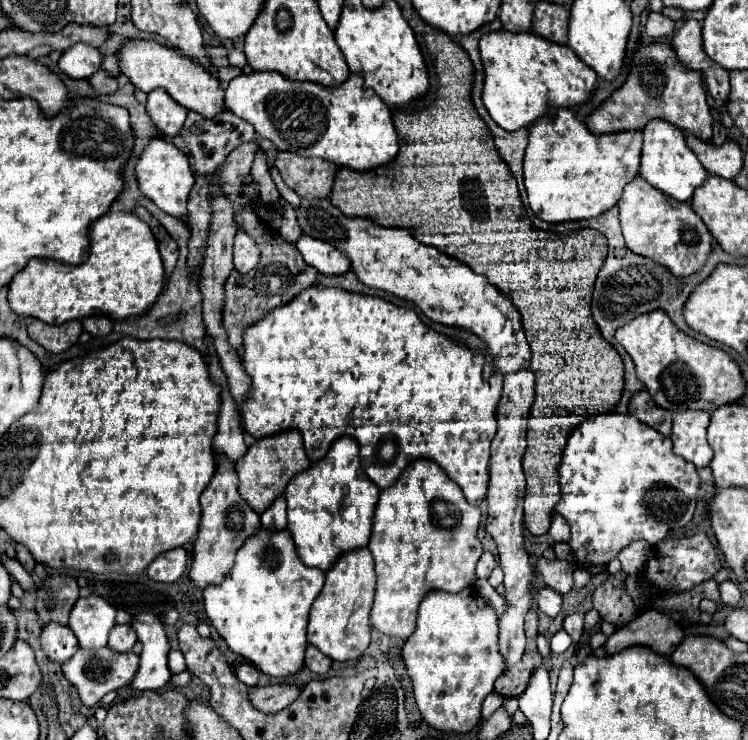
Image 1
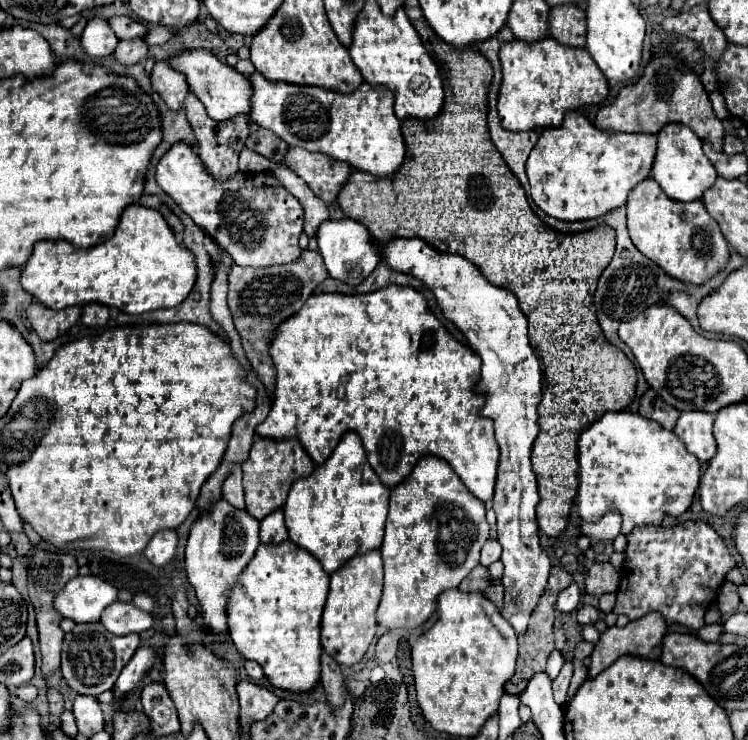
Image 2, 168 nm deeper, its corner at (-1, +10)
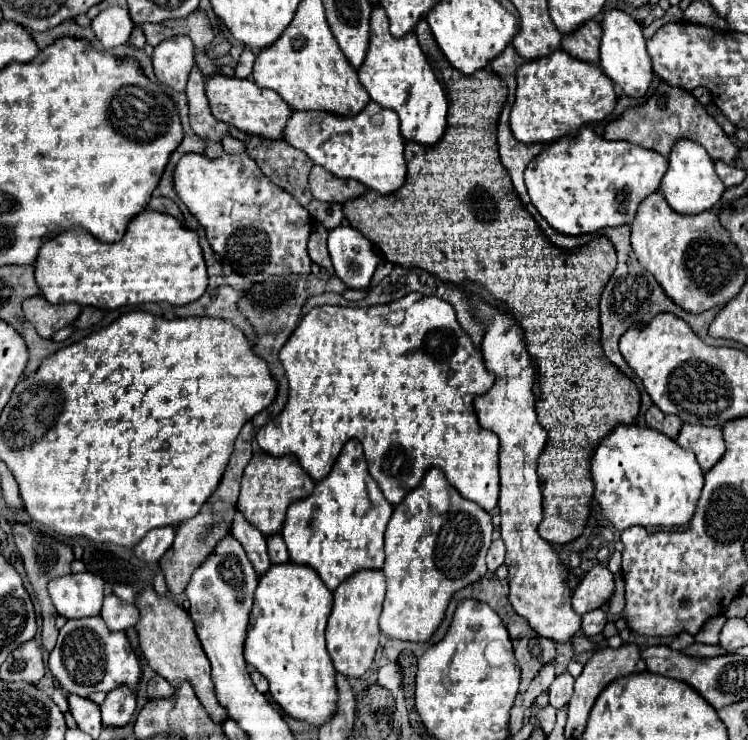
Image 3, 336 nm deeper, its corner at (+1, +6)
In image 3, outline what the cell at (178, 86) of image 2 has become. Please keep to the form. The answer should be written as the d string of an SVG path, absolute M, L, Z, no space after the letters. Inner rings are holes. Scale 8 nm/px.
M189 36L167 38L153 50L153 68L157 80L179 92L185 90L193 64L193 42Z

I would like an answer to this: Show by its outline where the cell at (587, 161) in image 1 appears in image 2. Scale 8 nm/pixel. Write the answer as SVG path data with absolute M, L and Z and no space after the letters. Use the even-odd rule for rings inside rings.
M567 112L565 120L557 128L545 128L539 134L539 142L533 146L527 160L527 176L531 184L533 202L549 216L557 220L587 220L607 214L627 202L629 190L649 176L655 156L655 134L623 134L595 128L583 114Z

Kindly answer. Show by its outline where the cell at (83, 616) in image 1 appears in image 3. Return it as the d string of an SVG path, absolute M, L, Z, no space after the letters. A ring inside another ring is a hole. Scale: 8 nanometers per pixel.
M91 572L65 574L49 582L49 594L65 618L97 616L103 602L103 580Z

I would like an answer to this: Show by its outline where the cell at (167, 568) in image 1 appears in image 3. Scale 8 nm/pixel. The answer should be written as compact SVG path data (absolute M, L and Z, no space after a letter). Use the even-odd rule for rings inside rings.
M159 526L159 528L153 528L149 530L141 542L137 544L135 550L135 556L139 560L145 560L145 562L159 562L159 558L169 550L169 546L173 544L173 538L175 538L175 530L173 526Z

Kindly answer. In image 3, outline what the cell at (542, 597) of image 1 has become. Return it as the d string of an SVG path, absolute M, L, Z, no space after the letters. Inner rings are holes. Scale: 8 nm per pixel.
M597 564L597 572L591 570L583 582L573 592L573 610L577 614L587 614L591 610L597 610L605 606L615 590L613 574L607 566Z

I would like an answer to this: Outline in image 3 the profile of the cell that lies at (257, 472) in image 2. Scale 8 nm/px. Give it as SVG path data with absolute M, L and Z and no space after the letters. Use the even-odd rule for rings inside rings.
M259 452L251 458L251 462L247 464L247 468L243 472L237 510L245 516L245 520L251 526L261 530L263 536L271 536L271 534L277 534L283 530L287 508L293 502L309 496L313 492L313 486L315 486L315 482L309 478L309 474L305 474L305 470L299 466L295 456L275 458L265 452Z

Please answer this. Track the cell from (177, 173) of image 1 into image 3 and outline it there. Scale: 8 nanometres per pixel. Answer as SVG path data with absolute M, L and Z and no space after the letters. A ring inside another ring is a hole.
M185 154L173 180L179 198L207 230L211 248L235 274L265 282L271 276L311 272L307 240L313 232L313 218L289 192L277 188L247 154L223 154L215 160L203 154Z

